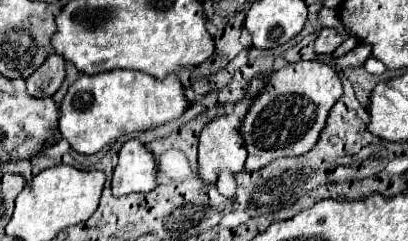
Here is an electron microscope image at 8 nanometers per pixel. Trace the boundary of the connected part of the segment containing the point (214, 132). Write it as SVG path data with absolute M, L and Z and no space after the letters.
M254 79L248 87L248 97L244 101L240 101L236 107L234 107L234 113L232 115L226 115L226 117L218 117L214 121L210 121L202 133L200 133L200 145L198 145L198 177L206 183L206 185L212 185L216 187L218 183L218 177L222 171L230 171L232 175L238 175L242 169L244 169L244 161L246 161L246 149L244 149L244 143L240 141L238 137L238 127L240 127L240 119L244 117L244 111L248 109L248 103L252 99L252 95L256 95L260 91L260 87L264 87L264 79Z

